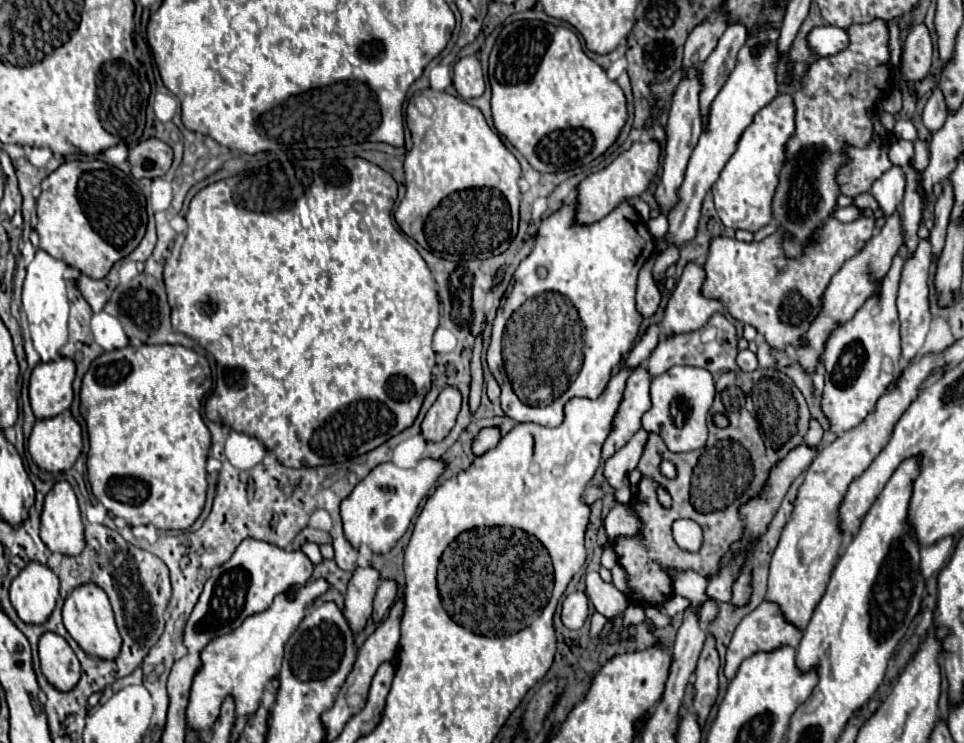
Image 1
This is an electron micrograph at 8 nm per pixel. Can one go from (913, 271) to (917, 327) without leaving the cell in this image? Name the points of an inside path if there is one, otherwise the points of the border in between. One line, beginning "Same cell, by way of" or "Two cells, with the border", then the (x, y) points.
Same cell, by way of (913, 299)

